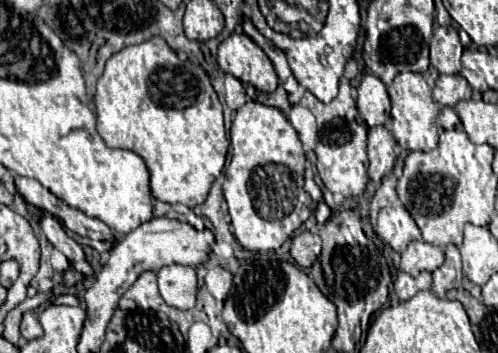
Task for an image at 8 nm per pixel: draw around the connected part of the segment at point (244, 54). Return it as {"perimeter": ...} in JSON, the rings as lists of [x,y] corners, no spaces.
{"perimeter":[[[232,33],[218,47],[218,65],[224,73],[270,93],[278,87],[278,75],[266,53],[244,33]]]}

